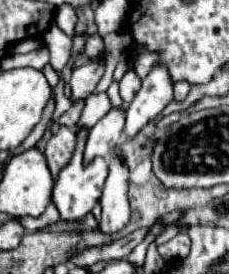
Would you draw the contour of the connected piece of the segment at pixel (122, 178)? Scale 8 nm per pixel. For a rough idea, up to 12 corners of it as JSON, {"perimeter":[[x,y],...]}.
{"perimeter":[[112,152],[98,230],[120,232],[130,218],[128,168]]}

